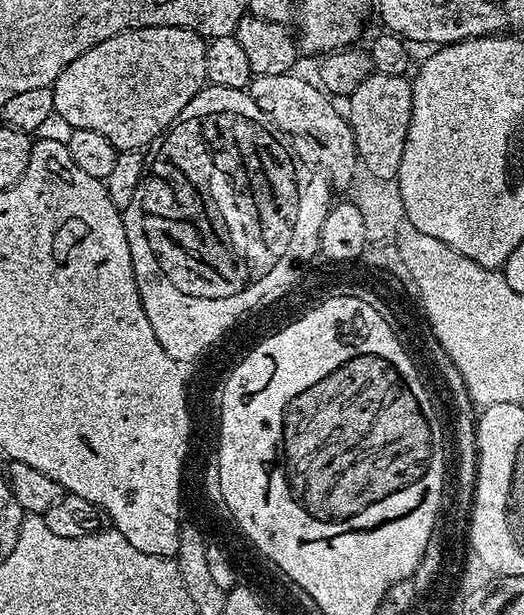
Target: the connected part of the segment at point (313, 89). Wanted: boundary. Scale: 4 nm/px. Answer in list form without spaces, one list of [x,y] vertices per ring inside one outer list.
[[[277,73],[271,77],[257,75],[250,84],[250,94],[264,116],[290,140],[296,158],[323,172],[337,192],[344,191],[351,185],[356,167],[358,171],[358,152],[352,126],[341,108],[339,111],[332,104],[335,102],[313,80],[312,84],[296,74]]]

